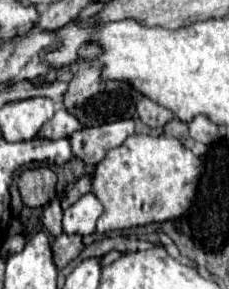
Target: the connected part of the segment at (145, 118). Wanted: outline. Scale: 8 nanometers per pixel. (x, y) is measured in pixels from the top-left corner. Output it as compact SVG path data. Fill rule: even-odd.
M145 97L137 103L137 113L139 113L139 119L141 119L145 125L149 125L151 129L163 127L167 121L173 119L173 113L171 113L169 109L161 107L161 105L153 103L151 99L145 99Z

